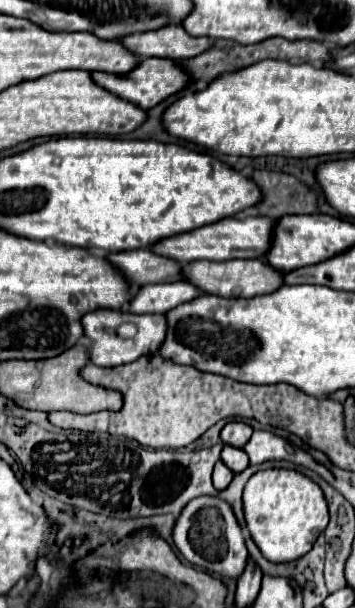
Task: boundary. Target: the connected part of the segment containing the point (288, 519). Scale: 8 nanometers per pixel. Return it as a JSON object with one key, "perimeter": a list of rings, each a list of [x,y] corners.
{"perimeter":[[[295,469],[257,471],[243,491],[245,521],[261,553],[273,563],[287,563],[311,551],[329,523],[329,509],[321,487]]]}

